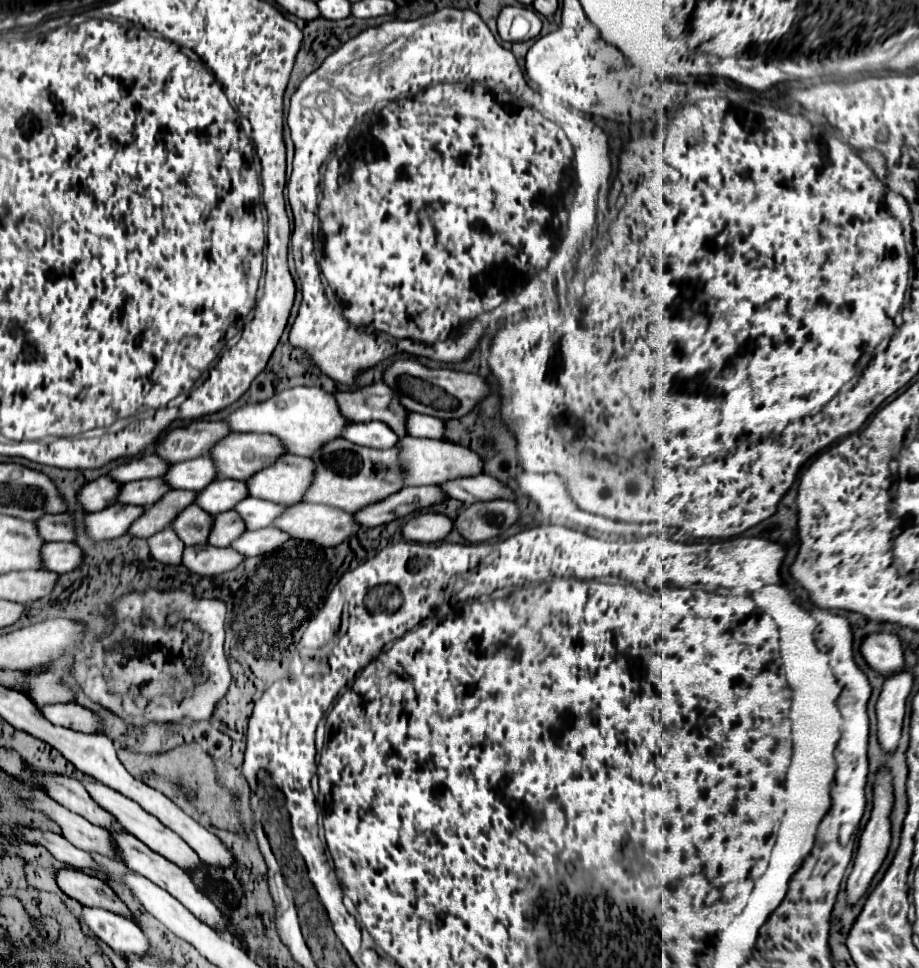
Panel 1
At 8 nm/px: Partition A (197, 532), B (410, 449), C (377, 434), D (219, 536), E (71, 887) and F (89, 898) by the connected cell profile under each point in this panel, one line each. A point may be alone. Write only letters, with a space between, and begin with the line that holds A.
A
B
C
D
E F

